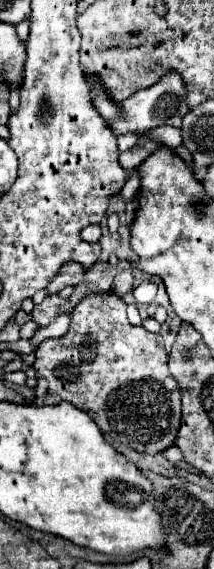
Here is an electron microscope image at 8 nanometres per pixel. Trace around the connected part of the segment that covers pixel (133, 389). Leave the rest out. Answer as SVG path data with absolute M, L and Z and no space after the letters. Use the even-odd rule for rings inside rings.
M91 293L83 297L69 313L71 323L67 335L59 339L45 339L35 351L37 371L37 405L55 405L61 401L73 403L77 409L87 411L99 429L111 435L113 441L123 443L139 453L155 455L169 445L177 435L181 423L181 393L175 379L167 369L167 351L159 333L143 327L133 327L125 315L127 303L115 293Z

